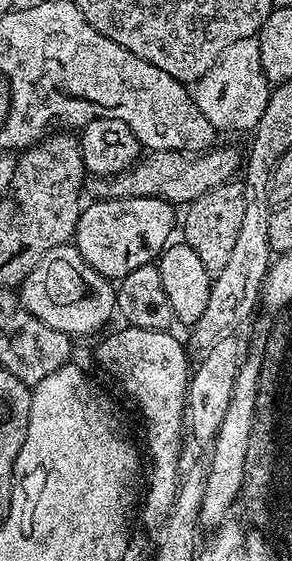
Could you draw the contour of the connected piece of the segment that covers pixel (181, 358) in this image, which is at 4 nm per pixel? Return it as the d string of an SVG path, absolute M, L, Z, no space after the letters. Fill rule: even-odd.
M131 325L121 327L118 333L103 338L97 345L98 363L121 384L122 391L137 404L145 420L145 445L149 448L149 461L147 457L147 488L143 493L143 509L159 519L168 517L177 498L177 456L181 453L181 429L183 433L187 425L185 396L191 376L191 361L189 365L186 346L183 341L181 346L175 334L164 329L147 331Z

